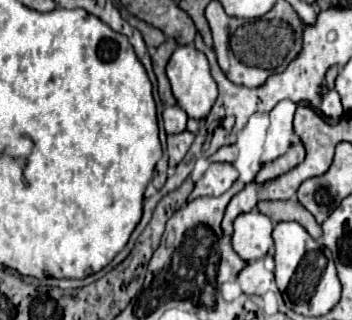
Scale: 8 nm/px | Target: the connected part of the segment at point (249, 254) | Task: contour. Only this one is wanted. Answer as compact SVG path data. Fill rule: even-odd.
M258 209L238 215L234 221L234 235L232 235L234 251L244 261L264 257L274 245L272 229L274 223L270 221L270 217L266 217Z

